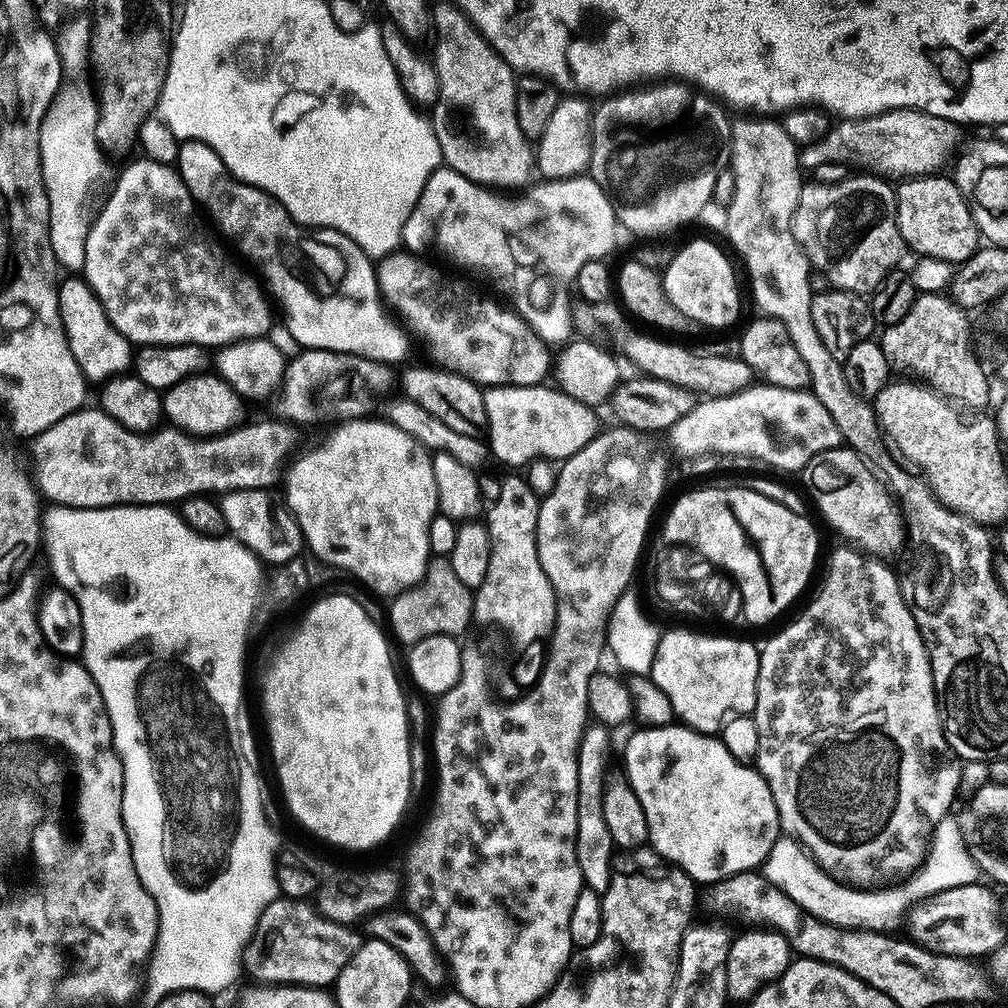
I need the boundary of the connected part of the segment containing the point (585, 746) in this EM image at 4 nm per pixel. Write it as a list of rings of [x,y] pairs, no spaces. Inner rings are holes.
[[[596,722],[585,728],[584,737],[578,750],[578,834],[576,853],[578,866],[582,870],[584,883],[590,890],[604,893],[610,886],[614,871],[614,845],[606,818],[602,814],[604,782],[609,775],[608,769],[608,732],[605,725]]]

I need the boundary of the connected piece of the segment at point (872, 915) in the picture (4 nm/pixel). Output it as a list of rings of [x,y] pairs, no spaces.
[[[945,818],[936,827],[936,833],[932,836],[928,855],[925,856],[923,864],[895,886],[884,886],[879,890],[861,890],[855,886],[842,884],[825,868],[821,868],[813,856],[804,851],[804,845],[787,834],[781,835],[780,839],[774,842],[770,854],[762,865],[762,875],[771,884],[781,888],[809,917],[824,920],[839,928],[882,932],[895,929],[892,927],[899,920],[901,923],[902,915],[915,902],[932,896],[935,892],[948,890],[957,884],[975,884],[981,879],[982,873],[966,846],[959,819]]]

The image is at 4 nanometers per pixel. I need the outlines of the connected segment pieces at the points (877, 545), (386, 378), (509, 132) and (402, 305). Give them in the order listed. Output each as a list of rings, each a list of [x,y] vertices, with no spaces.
[[[841,446],[838,448],[831,448],[830,450],[826,450],[822,454],[818,454],[813,458],[813,460],[808,463],[807,468],[803,469],[802,477],[804,476],[804,484],[808,487],[807,495],[810,497],[812,495],[812,500],[816,503],[816,508],[818,511],[824,515],[824,520],[826,523],[829,524],[830,527],[833,528],[836,532],[841,532],[842,535],[845,536],[847,543],[849,545],[855,546],[857,549],[863,550],[865,553],[871,554],[873,557],[876,558],[889,558],[888,556],[892,556],[895,554],[896,551],[899,550],[900,547],[903,546],[904,542],[906,544],[906,521],[902,515],[902,509],[894,499],[891,491],[886,487],[883,479],[869,465],[865,464],[862,457],[852,448],[847,446]]]
[[[305,348],[297,356],[287,361],[284,370],[284,383],[279,389],[280,412],[285,421],[293,425],[324,424],[327,420],[347,422],[362,420],[373,415],[376,407],[383,405],[394,392],[394,372],[387,364],[371,360],[365,356],[356,356],[353,352],[331,352],[317,348]]]
[[[455,3],[435,5],[432,8],[432,23],[437,40],[434,69],[439,87],[434,100],[436,109],[430,112],[430,119],[438,138],[443,163],[474,183],[483,184],[493,190],[523,189],[533,179],[532,172],[534,176],[534,148],[518,126],[517,73],[489,46],[487,38],[472,25],[466,13],[456,7]]]
[[[397,250],[389,256],[381,256],[376,264],[376,282],[380,287],[380,299],[391,311],[393,308],[397,312],[395,315],[402,321],[403,327],[428,347],[429,354],[436,359],[433,361],[439,367],[456,372],[481,386],[543,385],[549,379],[554,364],[549,345],[544,343],[544,339],[511,307],[503,308],[498,301],[491,300],[488,296],[479,296],[466,281],[459,280],[456,276],[447,276],[442,269],[435,268],[430,261],[424,259],[428,258],[407,250]]]

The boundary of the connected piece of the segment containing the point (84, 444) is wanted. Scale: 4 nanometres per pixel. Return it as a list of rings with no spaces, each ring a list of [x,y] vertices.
[[[85,406],[79,412],[72,412],[66,418],[54,422],[54,426],[39,432],[31,441],[32,468],[36,471],[34,484],[45,501],[65,508],[115,508],[118,504],[168,506],[190,496],[214,494],[212,492],[223,494],[251,488],[271,489],[272,483],[279,476],[281,479],[286,461],[293,455],[291,452],[296,448],[297,432],[291,423],[275,419],[260,420],[257,424],[244,422],[220,436],[197,438],[171,426],[143,434],[131,432],[110,418],[103,408]]]

